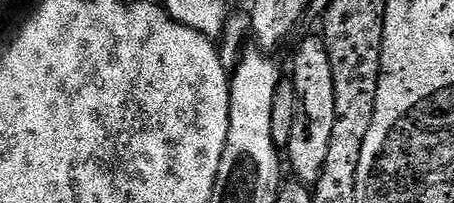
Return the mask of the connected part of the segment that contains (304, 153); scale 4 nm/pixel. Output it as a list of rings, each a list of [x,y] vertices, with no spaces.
[[[320,35],[309,36],[293,52],[293,73],[295,86],[295,123],[291,125],[291,142],[287,149],[287,164],[293,167],[292,175],[303,184],[316,184],[327,160],[327,146],[331,144],[331,129],[335,126],[335,78],[331,78],[331,58],[327,58],[327,46]]]

